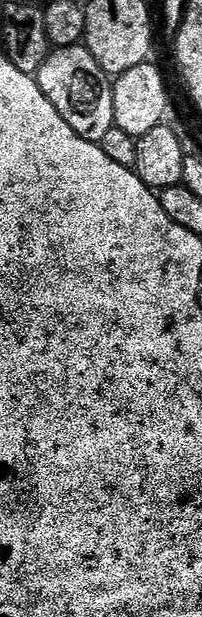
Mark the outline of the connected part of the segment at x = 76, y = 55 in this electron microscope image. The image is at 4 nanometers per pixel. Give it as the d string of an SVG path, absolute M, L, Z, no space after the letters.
M86 46L52 50L41 65L37 82L53 109L57 109L57 113L61 113L64 121L85 141L99 144L101 137L105 137L105 133L115 126L112 80L103 72L101 65L93 61Z

